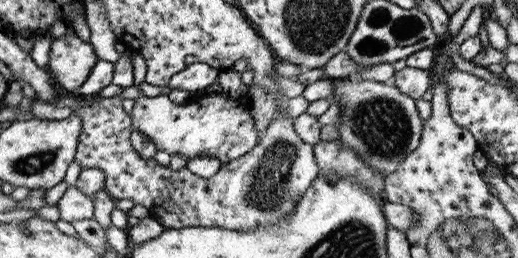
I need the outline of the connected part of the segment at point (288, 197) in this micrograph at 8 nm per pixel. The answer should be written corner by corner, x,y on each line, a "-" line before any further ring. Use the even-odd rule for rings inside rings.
59,96
56,105
60,107
72,107
72,113
80,117
81,130
76,145
74,161
82,168
94,168
104,173
103,190
113,200
131,200
134,204
146,207
149,216
162,224
166,229
180,229
189,226
218,227
223,229
248,231
256,225
278,223
282,217
286,217
296,201
302,197
302,193
308,189
311,182
317,177
318,166
314,160
313,146
302,142
293,129
293,118
284,113
284,106
278,107
272,121
260,134
256,145
247,153
221,164
214,176
210,178
198,178
185,166
175,171
168,166
159,165
154,158
146,160
140,158
130,142
130,114
126,114
122,108
122,99
118,96
98,99
84,98
74,100

